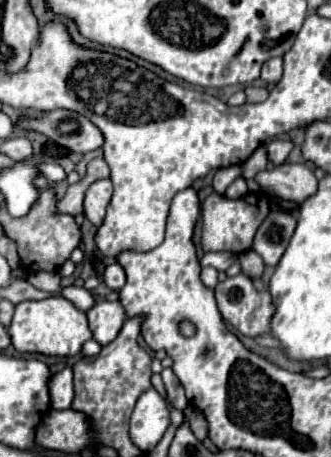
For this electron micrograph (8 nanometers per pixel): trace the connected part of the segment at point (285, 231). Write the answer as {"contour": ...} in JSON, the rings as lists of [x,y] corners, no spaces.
{"contour":[[[271,211],[269,217],[261,223],[257,229],[255,241],[253,241],[253,251],[261,255],[265,265],[277,265],[277,261],[283,257],[289,239],[295,231],[297,219],[291,213],[281,213],[281,211]]]}

